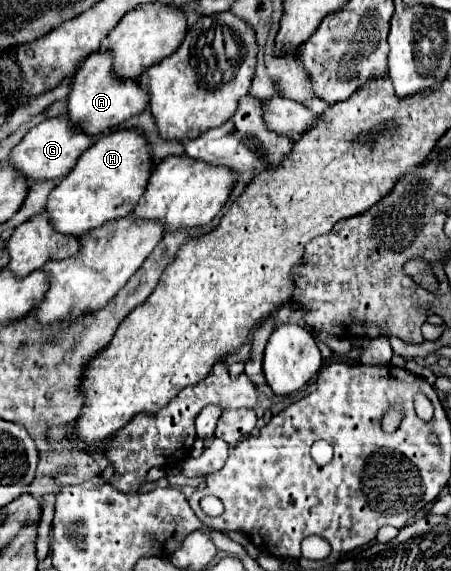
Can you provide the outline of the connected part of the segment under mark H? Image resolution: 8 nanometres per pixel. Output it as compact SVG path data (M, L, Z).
M116 130L100 136L78 158L72 172L50 192L46 214L50 216L52 228L60 234L80 238L92 228L100 228L112 220L128 216L144 194L150 172L152 160L140 130Z

